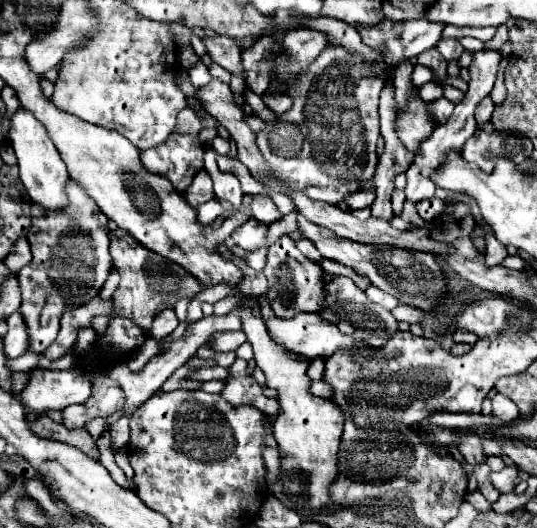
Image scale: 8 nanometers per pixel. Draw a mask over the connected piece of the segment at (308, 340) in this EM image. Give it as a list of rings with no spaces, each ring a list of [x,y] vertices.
[[[300,312],[300,314],[296,314],[294,318],[278,318],[278,316],[274,316],[274,318],[266,320],[266,328],[270,330],[270,338],[274,338],[274,342],[286,346],[286,348],[292,350],[292,352],[300,352],[300,354],[308,356],[310,360],[314,360],[314,358],[328,358],[328,356],[332,356],[338,348],[348,348],[348,350],[352,350],[352,348],[358,346],[358,344],[364,346],[364,342],[358,342],[358,340],[354,340],[354,338],[350,338],[350,336],[338,332],[336,326],[324,322],[324,320],[322,320],[318,314],[314,314],[314,312]]]

